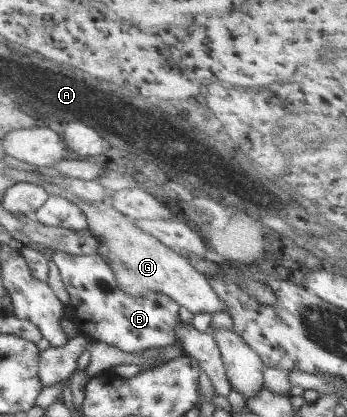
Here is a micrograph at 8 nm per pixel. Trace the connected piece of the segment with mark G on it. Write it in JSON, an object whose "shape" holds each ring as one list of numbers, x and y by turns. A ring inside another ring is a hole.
{"shape":[[45,181,42,187,49,193,64,196,74,202,81,213,87,217,87,225,93,236,97,238,97,253,109,261,110,267,116,276,119,288,131,296,141,296,146,292,160,292,172,298,180,306,184,306,194,315,199,312,215,313,225,311,222,300,209,284,208,278,197,270,189,259,182,253,175,252,172,248,161,244,157,238,139,230,134,219,119,212,111,202,86,201,66,191,63,187]]}

